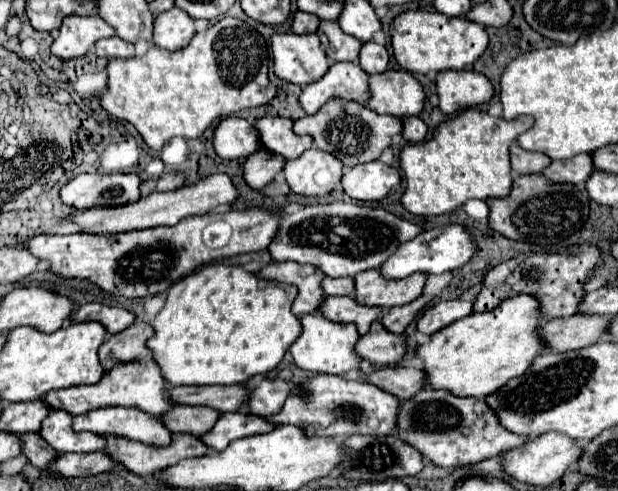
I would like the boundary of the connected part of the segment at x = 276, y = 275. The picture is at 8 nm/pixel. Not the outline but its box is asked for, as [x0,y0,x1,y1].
[259,263,325,315]

